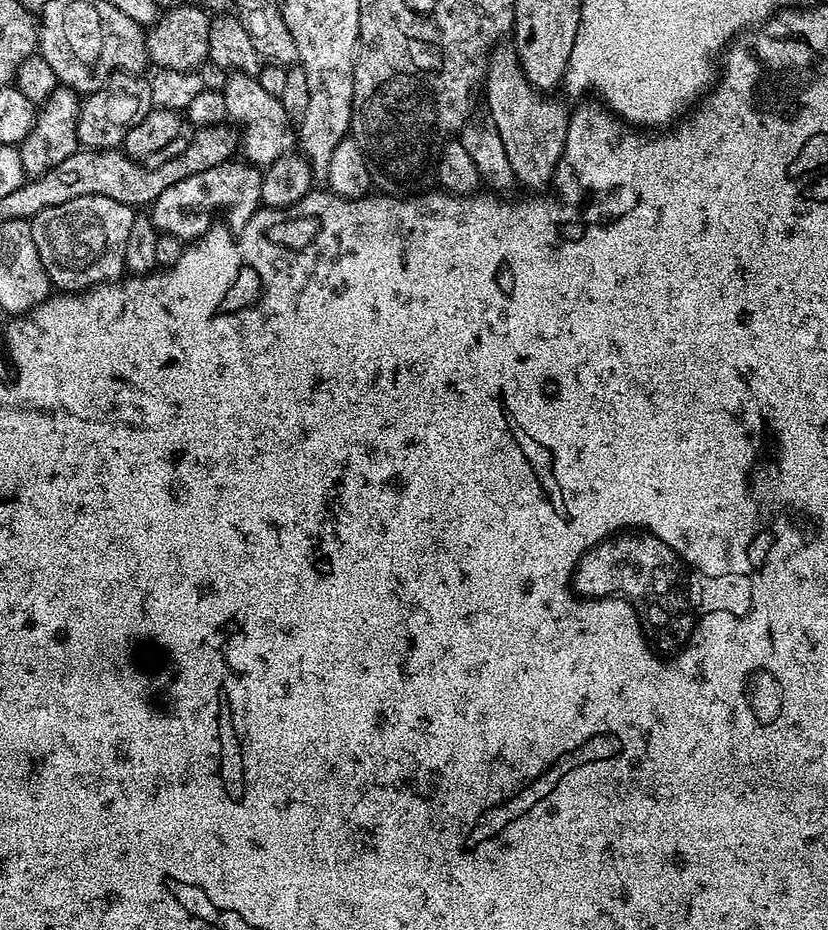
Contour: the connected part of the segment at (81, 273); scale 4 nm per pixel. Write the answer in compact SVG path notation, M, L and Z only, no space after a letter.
M82 196L70 198L70 202L62 202L58 206L50 206L32 217L30 223L34 243L42 266L51 280L51 287L65 292L83 292L86 288L93 288L95 284L121 279L126 272L126 241L130 238L130 226L134 226L136 215L131 206L116 202L114 198Z

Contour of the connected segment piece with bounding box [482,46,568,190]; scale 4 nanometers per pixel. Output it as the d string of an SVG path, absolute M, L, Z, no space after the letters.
M504 47L493 48L488 57L488 70L482 85L482 96L484 92L488 99L486 112L494 118L494 126L498 126L498 135L502 137L506 158L510 158L510 170L516 175L516 184L532 188L528 190L544 190L551 185L552 175L564 153L568 116L524 77L515 47Z

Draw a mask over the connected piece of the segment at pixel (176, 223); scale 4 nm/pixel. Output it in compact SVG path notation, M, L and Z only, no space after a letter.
M229 162L214 166L214 170L202 170L202 174L190 174L182 178L182 182L174 182L174 186L162 190L158 198L150 205L152 225L157 233L177 236L187 241L188 232L184 223L188 220L188 212L224 212L223 219L233 233L238 234L248 224L251 218L262 207L263 171L257 165L249 162Z

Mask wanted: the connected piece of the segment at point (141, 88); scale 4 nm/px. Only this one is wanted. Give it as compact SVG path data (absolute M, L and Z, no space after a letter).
M113 72L99 88L83 99L79 118L76 120L77 141L84 148L117 149L123 145L129 127L141 121L152 107L147 77Z

